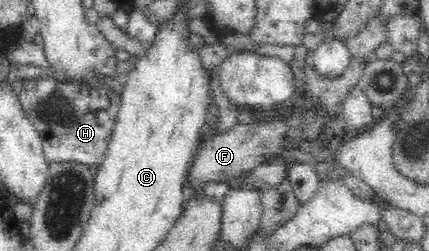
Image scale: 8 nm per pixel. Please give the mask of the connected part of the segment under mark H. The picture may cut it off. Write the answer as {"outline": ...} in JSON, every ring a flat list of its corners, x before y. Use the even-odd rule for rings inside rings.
{"outline":[[49,76,26,81,18,99,23,115,27,116,27,120,31,121,35,131,39,133,44,158,48,162,76,161,98,166,100,161,103,161,120,108,119,94,107,88,77,88,75,84,59,83]]}

